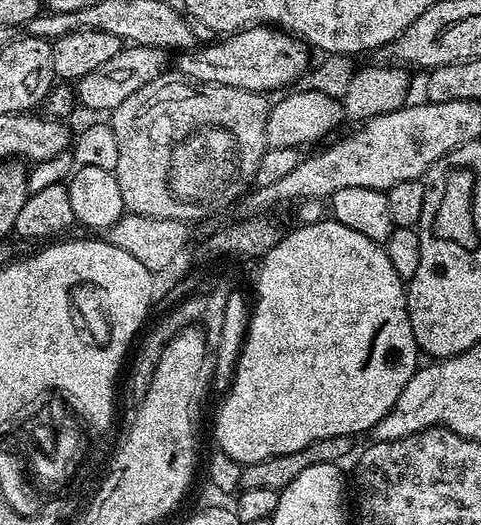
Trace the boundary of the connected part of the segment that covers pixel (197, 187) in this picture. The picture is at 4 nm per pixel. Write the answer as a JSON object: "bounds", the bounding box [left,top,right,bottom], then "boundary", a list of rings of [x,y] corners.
{"bounds":[109,78,269,222],"boundary":[[[160,78],[141,86],[141,90],[137,90],[137,94],[129,94],[129,98],[125,98],[125,102],[121,102],[121,106],[117,106],[109,114],[111,129],[117,137],[117,166],[114,174],[117,178],[117,186],[121,186],[123,207],[128,213],[149,218],[161,218],[162,220],[194,222],[194,220],[203,220],[206,216],[221,211],[231,203],[234,205],[252,187],[255,171],[261,162],[261,154],[268,149],[267,113],[269,100],[266,95],[224,84],[196,84],[183,78],[175,78],[179,80],[167,79]]]}

